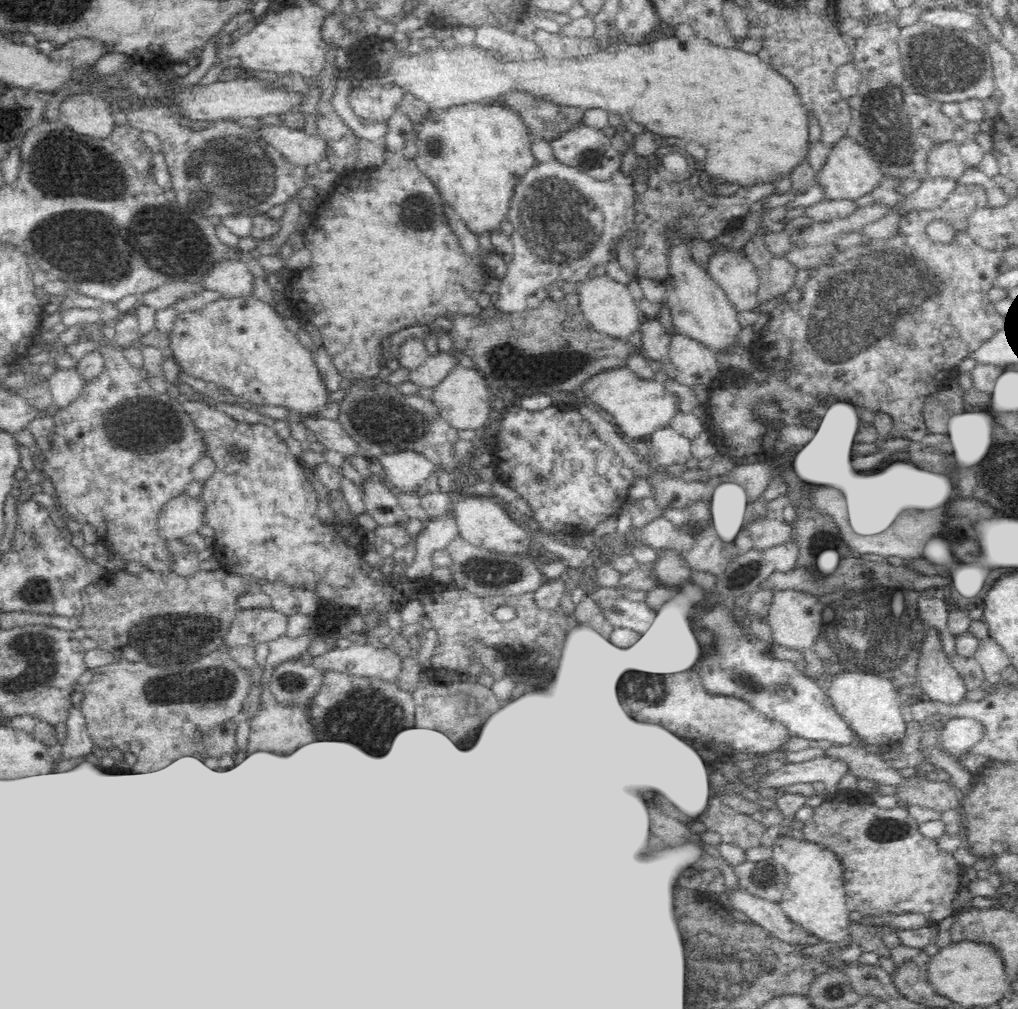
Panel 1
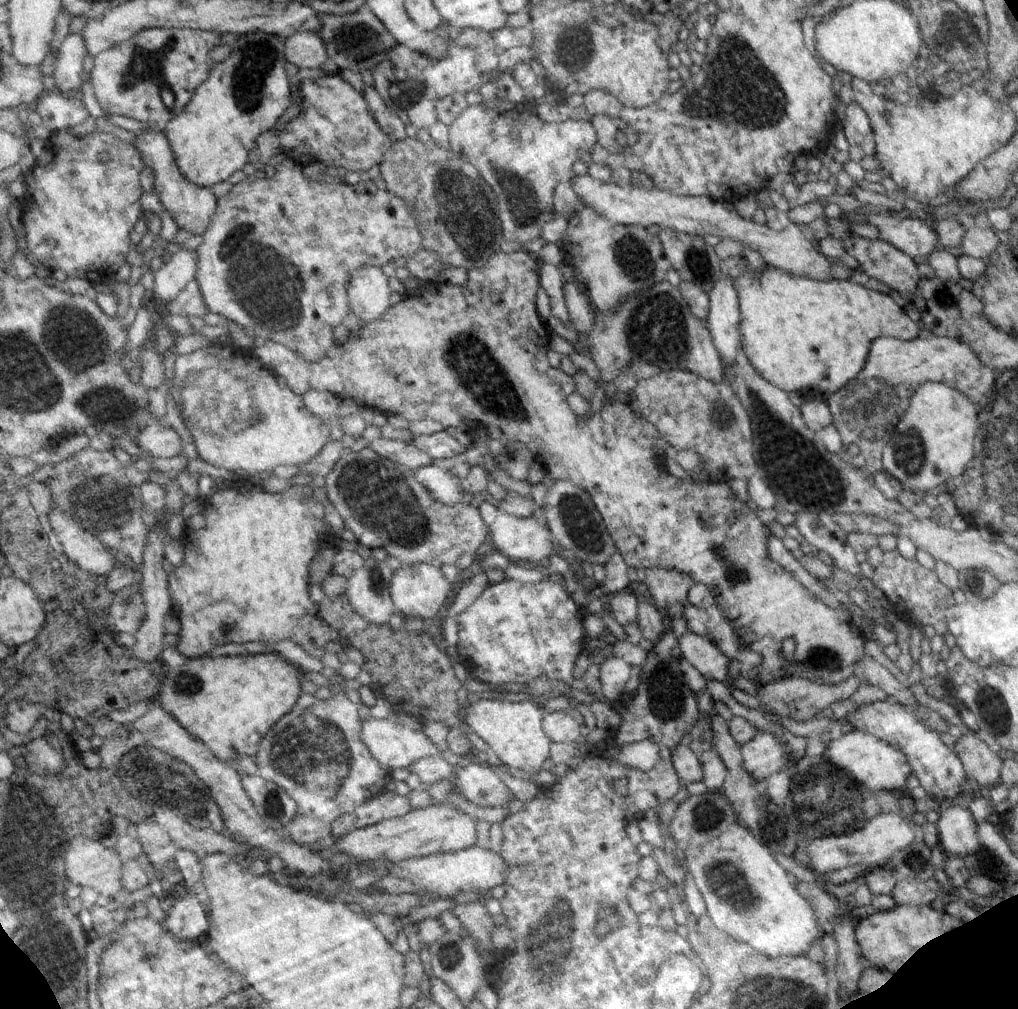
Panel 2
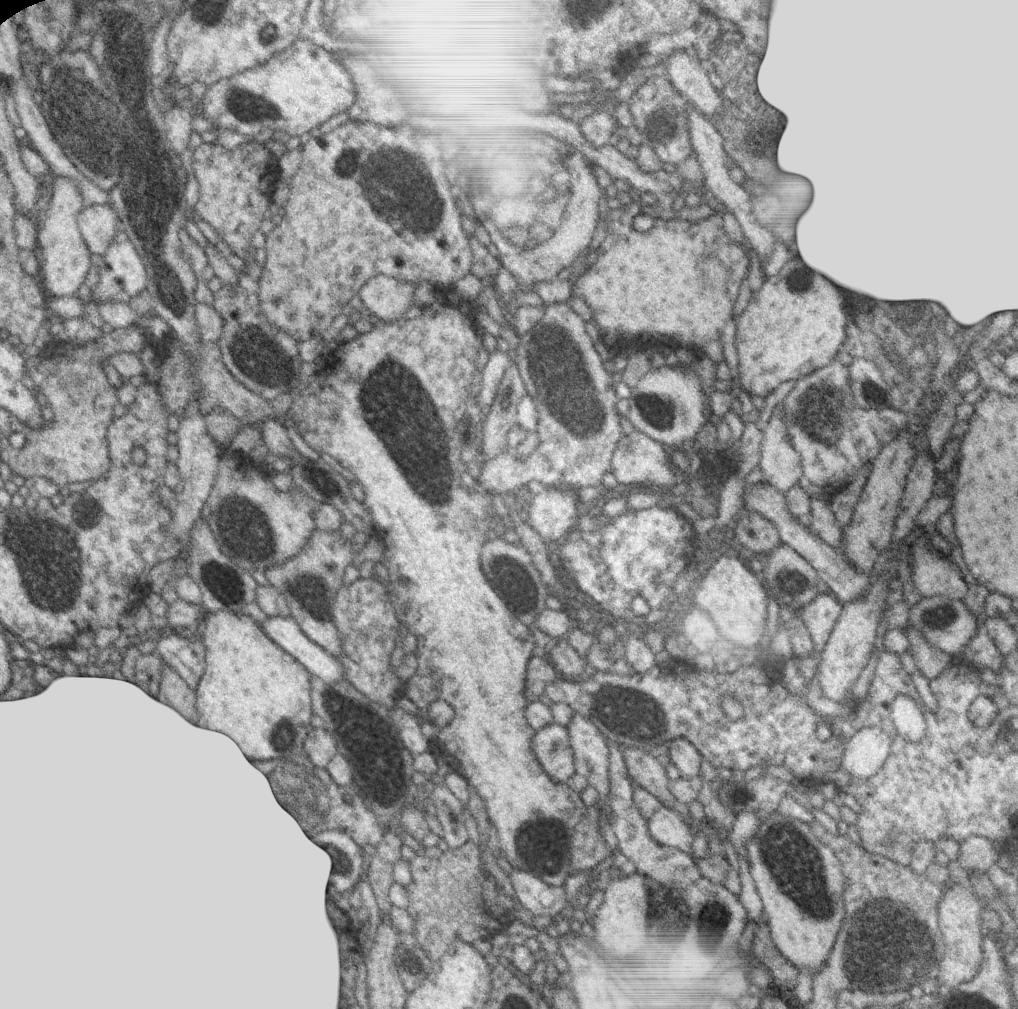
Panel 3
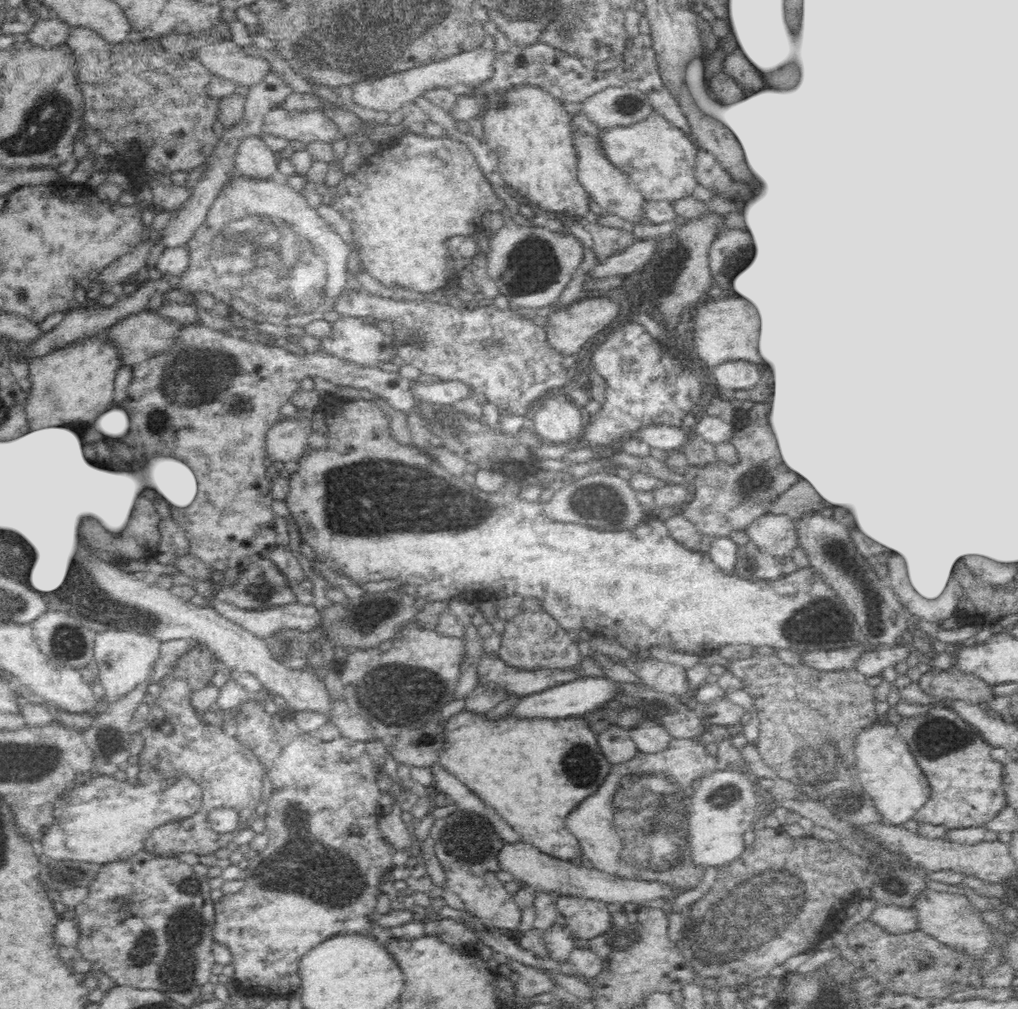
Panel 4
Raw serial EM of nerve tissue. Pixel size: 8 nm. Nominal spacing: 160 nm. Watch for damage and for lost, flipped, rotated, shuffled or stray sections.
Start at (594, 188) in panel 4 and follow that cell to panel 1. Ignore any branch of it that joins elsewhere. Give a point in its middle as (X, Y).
(608, 304)

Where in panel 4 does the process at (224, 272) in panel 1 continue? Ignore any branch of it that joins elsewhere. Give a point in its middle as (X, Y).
(254, 161)

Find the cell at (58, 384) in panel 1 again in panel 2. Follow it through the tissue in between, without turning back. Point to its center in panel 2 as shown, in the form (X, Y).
(170, 279)

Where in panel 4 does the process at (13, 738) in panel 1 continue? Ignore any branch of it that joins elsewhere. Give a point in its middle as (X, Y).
(12, 647)

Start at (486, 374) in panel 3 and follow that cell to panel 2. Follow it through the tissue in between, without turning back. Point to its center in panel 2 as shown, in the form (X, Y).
(440, 445)

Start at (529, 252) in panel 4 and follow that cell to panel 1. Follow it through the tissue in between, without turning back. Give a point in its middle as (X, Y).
(435, 369)

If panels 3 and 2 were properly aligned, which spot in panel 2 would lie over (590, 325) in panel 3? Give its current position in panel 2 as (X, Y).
(317, 508)

